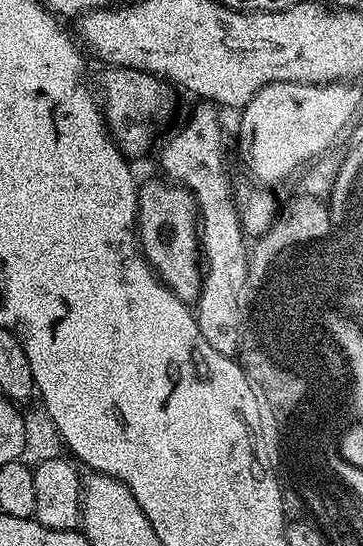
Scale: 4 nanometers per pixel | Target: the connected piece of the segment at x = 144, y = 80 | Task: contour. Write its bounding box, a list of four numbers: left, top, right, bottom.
[99,66,174,158]

